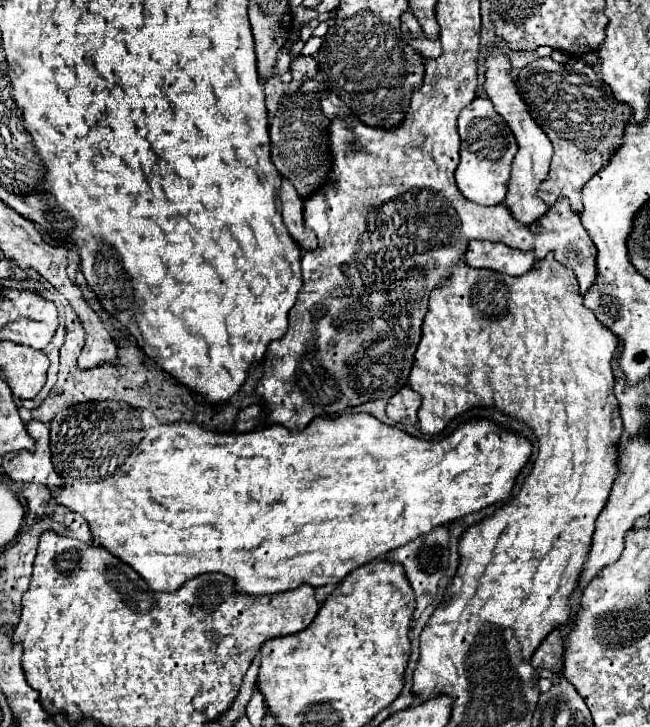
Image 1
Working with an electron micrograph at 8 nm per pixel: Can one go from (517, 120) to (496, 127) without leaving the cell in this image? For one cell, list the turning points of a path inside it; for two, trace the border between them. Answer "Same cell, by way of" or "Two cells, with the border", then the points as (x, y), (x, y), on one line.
Two cells, with the border (487, 98), (492, 101), (494, 109), (506, 120), (518, 144), (504, 202)

